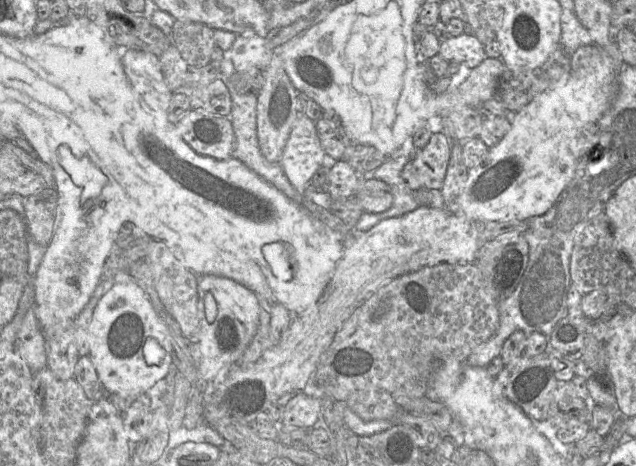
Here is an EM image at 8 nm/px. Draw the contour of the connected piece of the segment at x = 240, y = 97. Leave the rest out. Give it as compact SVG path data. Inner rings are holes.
M225 80L225 84L230 92L232 99L232 111L229 116L231 123L233 125L235 133L235 150L234 156L243 162L249 169L263 178L265 181L269 182L282 193L284 193L292 201L298 203L301 206L303 194L299 194L295 188L291 185L287 179L280 162L270 162L262 154L258 136L257 136L257 117L256 117L256 107L258 96L254 94L240 93L232 85L231 80Z

